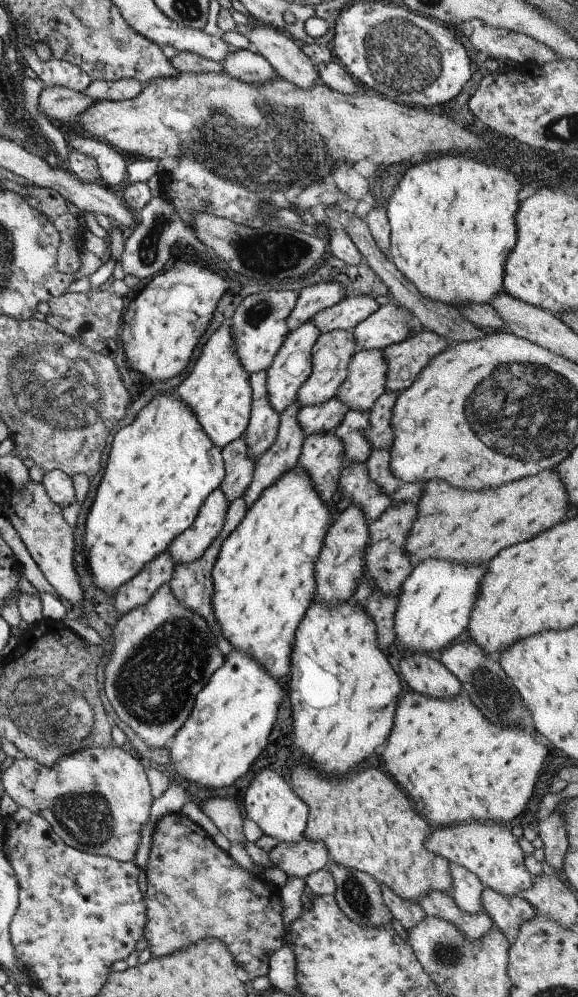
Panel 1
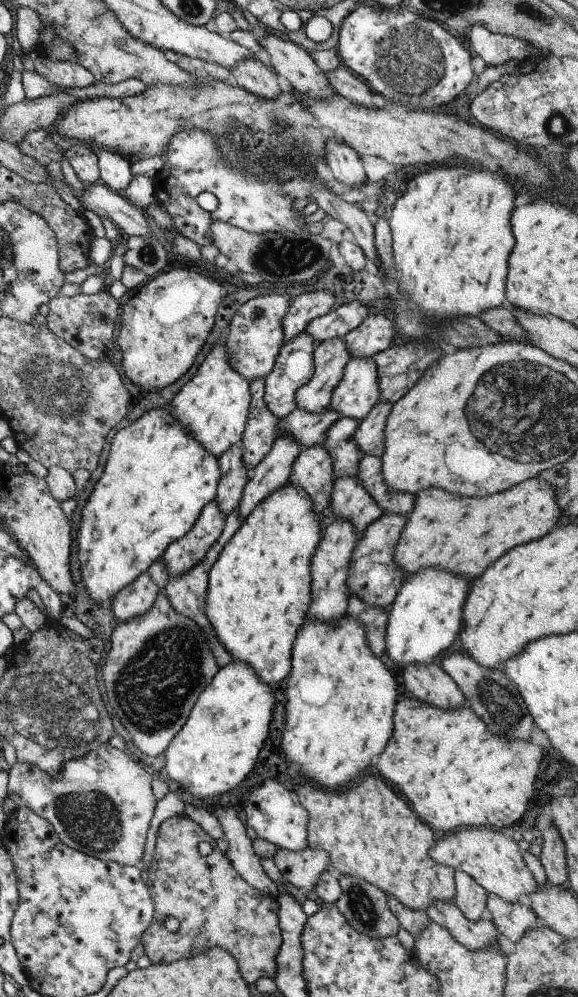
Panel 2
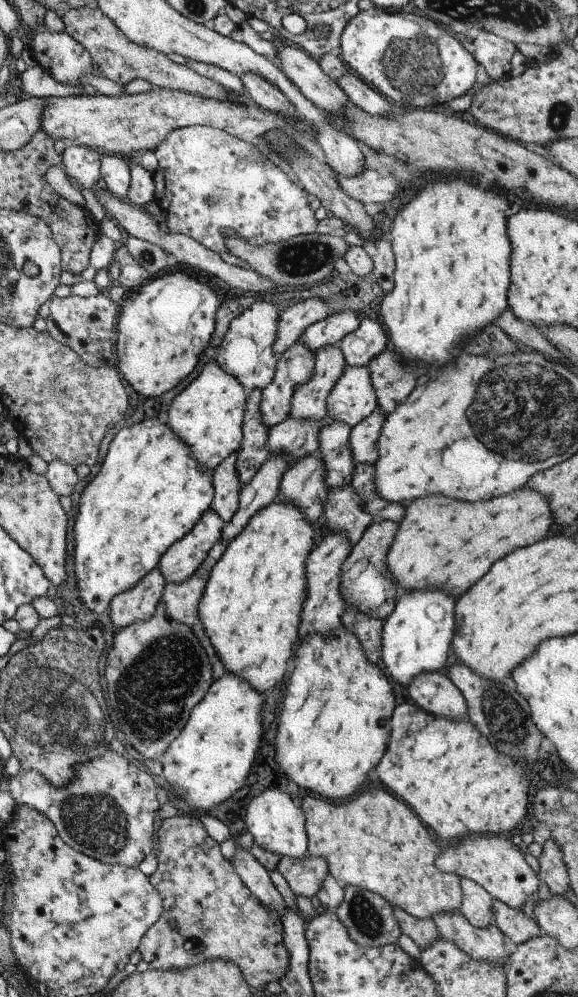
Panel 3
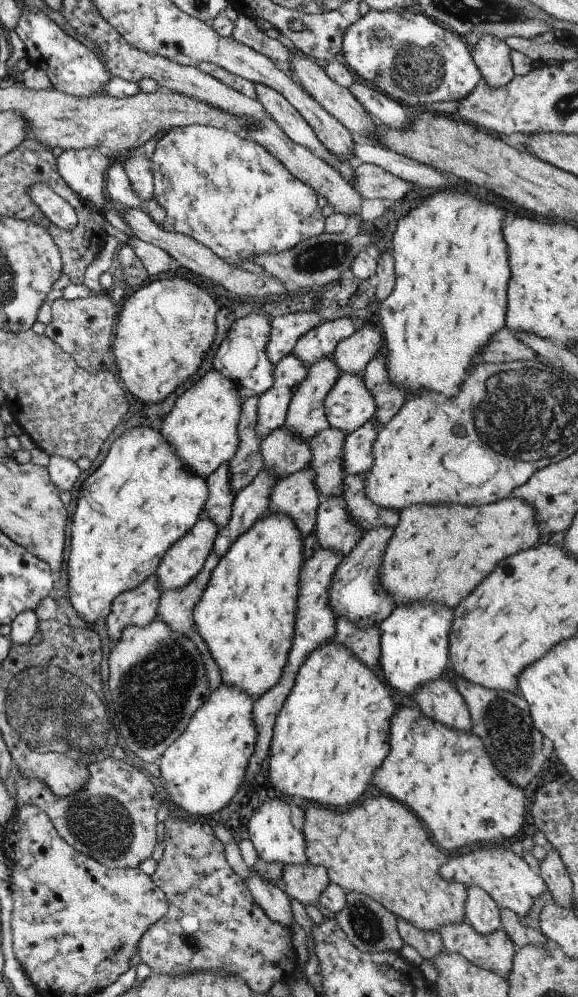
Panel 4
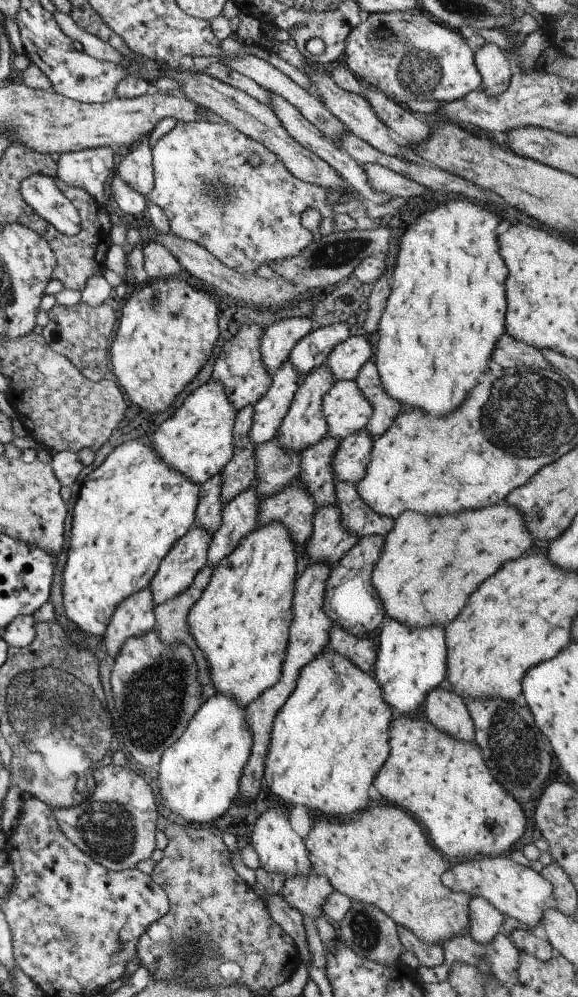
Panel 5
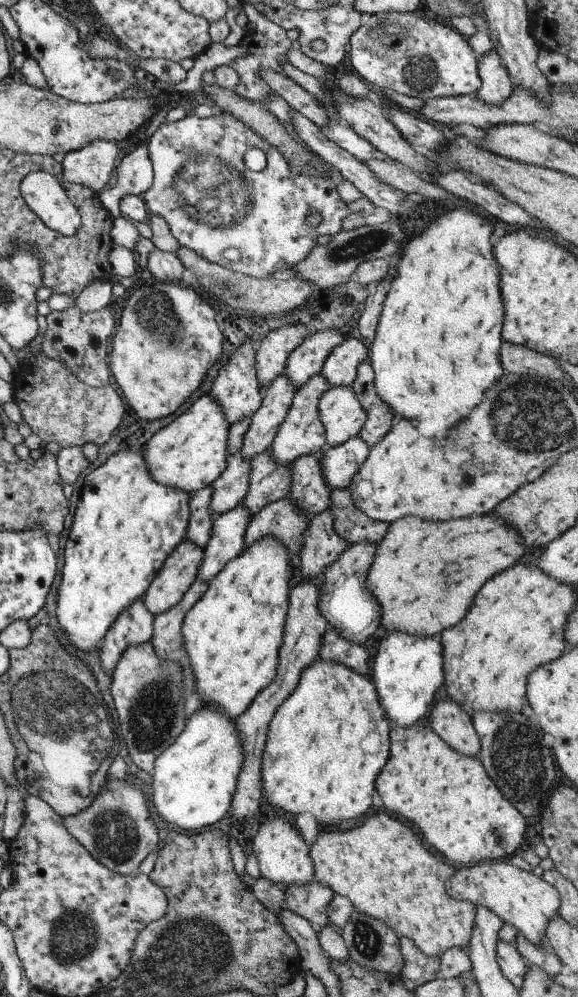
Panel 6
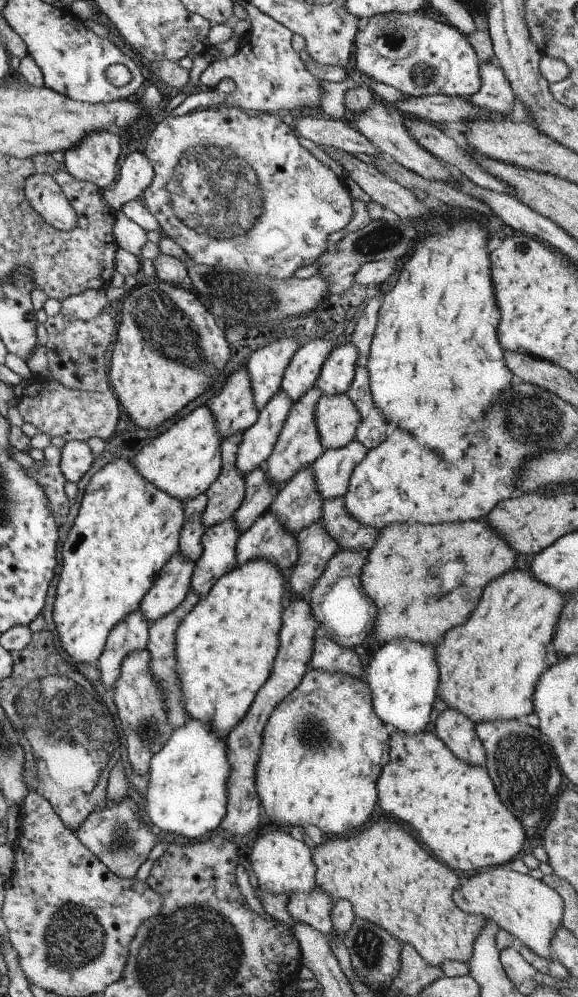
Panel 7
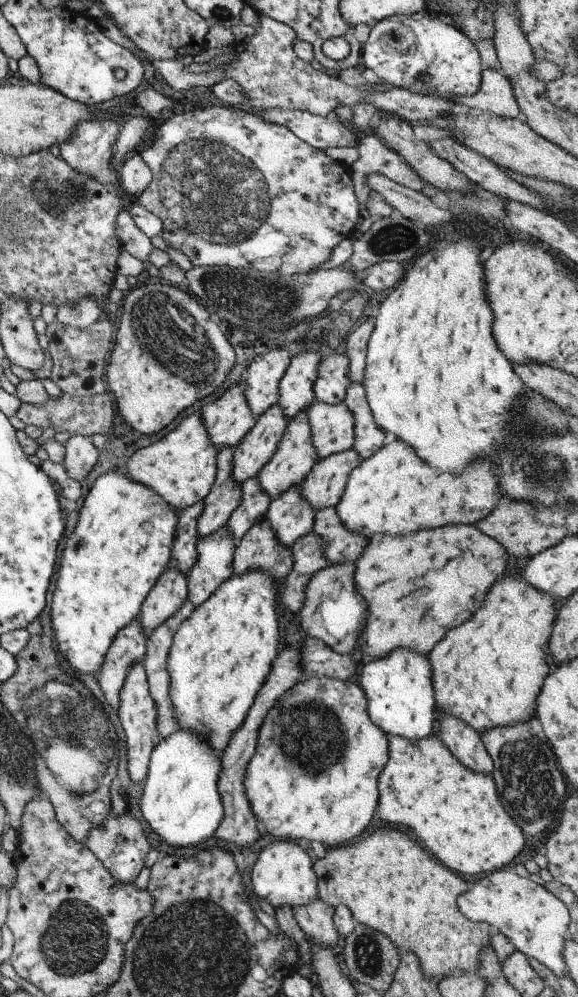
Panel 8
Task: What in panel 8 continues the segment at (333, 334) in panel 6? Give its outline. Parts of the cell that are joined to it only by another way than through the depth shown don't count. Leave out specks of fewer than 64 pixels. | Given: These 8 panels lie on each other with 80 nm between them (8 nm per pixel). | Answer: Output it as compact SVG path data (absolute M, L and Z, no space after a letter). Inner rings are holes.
M303 351L290 357L289 364L278 382L276 402L286 420L314 402L312 386L318 375L320 360L317 351Z

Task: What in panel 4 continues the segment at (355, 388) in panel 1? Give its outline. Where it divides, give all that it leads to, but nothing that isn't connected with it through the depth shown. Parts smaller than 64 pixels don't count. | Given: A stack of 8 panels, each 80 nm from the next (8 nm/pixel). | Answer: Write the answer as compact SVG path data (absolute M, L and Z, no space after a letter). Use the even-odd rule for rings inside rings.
M343 372L325 395L323 404L329 427L345 434L373 418L376 410L374 398L361 376Z

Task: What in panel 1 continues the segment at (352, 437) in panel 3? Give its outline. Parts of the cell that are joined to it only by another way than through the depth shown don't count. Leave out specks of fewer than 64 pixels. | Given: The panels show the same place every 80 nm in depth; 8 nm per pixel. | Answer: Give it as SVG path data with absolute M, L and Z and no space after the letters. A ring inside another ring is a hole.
M384 391L368 412L369 428L363 438L371 450L387 450L391 447L393 432L389 426L391 412L397 394Z

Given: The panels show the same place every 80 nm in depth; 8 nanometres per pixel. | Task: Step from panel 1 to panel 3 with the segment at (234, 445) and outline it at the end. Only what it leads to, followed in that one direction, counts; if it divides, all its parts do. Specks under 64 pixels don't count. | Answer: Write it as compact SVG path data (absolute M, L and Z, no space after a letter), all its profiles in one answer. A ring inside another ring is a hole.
M233 453L225 458L212 472L213 490L210 510L215 511L224 521L231 519L237 511L238 493L241 488L235 472Z

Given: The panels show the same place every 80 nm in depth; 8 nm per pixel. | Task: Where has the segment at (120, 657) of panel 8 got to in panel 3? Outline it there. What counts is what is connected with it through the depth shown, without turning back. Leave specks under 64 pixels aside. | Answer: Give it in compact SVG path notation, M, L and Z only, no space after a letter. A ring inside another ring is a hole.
M155 567L136 586L117 594L109 602L107 612L114 630L151 618L165 586L160 571Z

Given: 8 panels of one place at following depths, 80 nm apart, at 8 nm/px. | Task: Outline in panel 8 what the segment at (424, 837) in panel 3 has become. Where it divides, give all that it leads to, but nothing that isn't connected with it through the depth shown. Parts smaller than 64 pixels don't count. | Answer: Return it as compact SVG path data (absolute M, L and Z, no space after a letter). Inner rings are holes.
M377 828L371 836L351 841L351 844L331 847L322 858L312 860L316 876L318 898L333 908L344 904L355 922L369 926L389 937L400 953L411 951L418 958L422 973L427 977L443 977L473 972L478 967L481 948L489 945L491 927L484 922L474 923L465 918L457 908L456 898L468 889L467 882L441 866L433 856L429 856L413 838L395 828Z

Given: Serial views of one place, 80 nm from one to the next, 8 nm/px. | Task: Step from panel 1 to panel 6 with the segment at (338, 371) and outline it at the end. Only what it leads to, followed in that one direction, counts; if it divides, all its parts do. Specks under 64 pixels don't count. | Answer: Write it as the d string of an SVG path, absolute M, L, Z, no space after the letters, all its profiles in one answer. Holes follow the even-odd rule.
M319 373L311 376L309 380L306 380L295 390L287 414L278 426L270 444L269 454L276 463L291 466L299 455L313 454L317 451L322 452L325 449L324 428L318 417L317 403L321 394L329 387L330 384Z

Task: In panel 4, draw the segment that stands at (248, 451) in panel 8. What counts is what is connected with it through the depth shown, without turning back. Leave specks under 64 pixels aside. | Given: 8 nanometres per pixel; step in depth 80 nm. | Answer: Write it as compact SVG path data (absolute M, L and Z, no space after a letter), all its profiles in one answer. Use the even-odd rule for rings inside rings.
M293 353L286 354L277 361L272 370L272 385L258 396L256 402L256 435L262 439L284 424L286 410L297 390L297 385L305 378L307 367Z

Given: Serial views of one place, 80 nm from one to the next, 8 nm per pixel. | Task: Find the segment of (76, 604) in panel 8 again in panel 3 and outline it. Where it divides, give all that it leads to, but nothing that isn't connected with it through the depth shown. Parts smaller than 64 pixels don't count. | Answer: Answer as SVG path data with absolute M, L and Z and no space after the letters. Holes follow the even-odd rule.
M155 416L153 418L145 418L139 424L133 424L129 428L121 428L113 440L109 443L105 460L101 464L99 472L91 478L87 485L84 486L80 497L79 504L77 504L77 516L71 520L73 522L73 574L75 576L75 588L79 602L85 606L85 610L91 610L93 614L105 614L108 612L109 602L121 592L128 590L130 587L136 586L137 582L148 574L153 568L157 567L163 552L176 542L188 534L191 528L200 520L201 514L210 509L213 490L211 486L212 470L205 470L203 466L199 466L191 454L189 448L185 444L181 444L181 440L167 430L166 423L159 422Z

